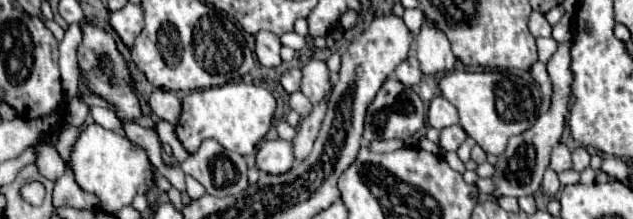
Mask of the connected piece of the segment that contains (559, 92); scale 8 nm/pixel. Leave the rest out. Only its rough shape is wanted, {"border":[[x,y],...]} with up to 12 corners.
{"border":[[569,45],[547,61],[551,107],[511,137],[493,197],[533,195],[559,143],[573,71]]}

